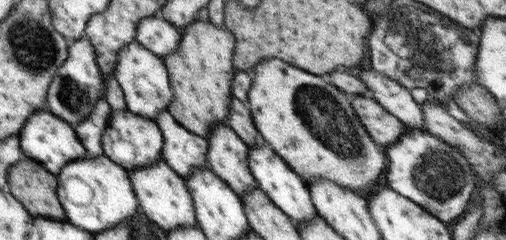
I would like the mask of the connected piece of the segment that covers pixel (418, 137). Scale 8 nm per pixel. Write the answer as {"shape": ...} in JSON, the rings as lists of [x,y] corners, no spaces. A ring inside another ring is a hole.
{"shape":[[[406,127],[398,141],[388,145],[388,186],[409,198],[441,222],[454,221],[466,212],[474,192],[474,170],[463,152],[426,129]]]}

